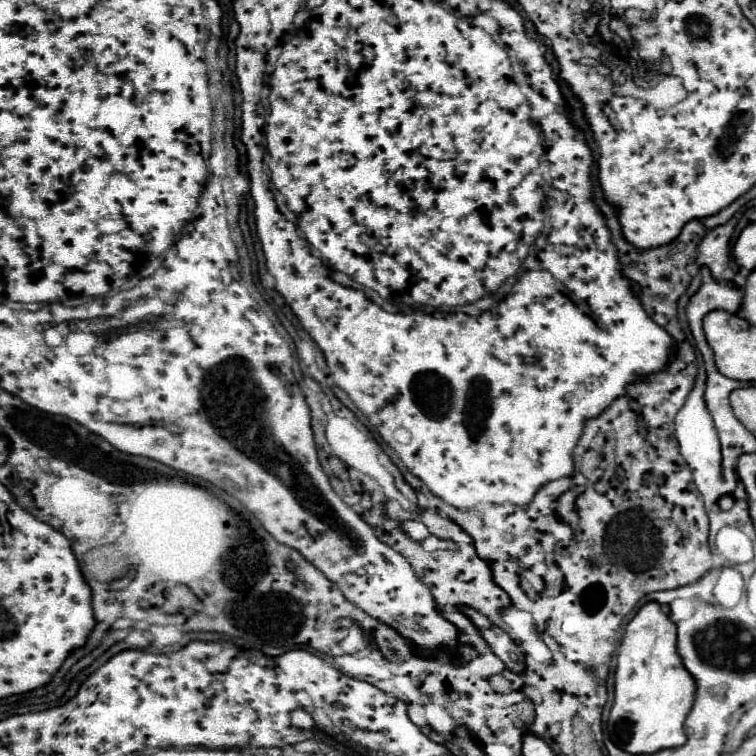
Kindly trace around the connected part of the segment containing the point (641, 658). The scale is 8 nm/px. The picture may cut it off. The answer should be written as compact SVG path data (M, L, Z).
M648 601L636 613L636 617L628 623L622 645L618 649L618 665L616 665L616 697L608 719L608 733L616 747L632 755L640 753L656 753L660 749L680 747L686 743L684 721L694 705L694 677L682 667L682 659L678 659L678 629L676 623L662 611L660 603Z

